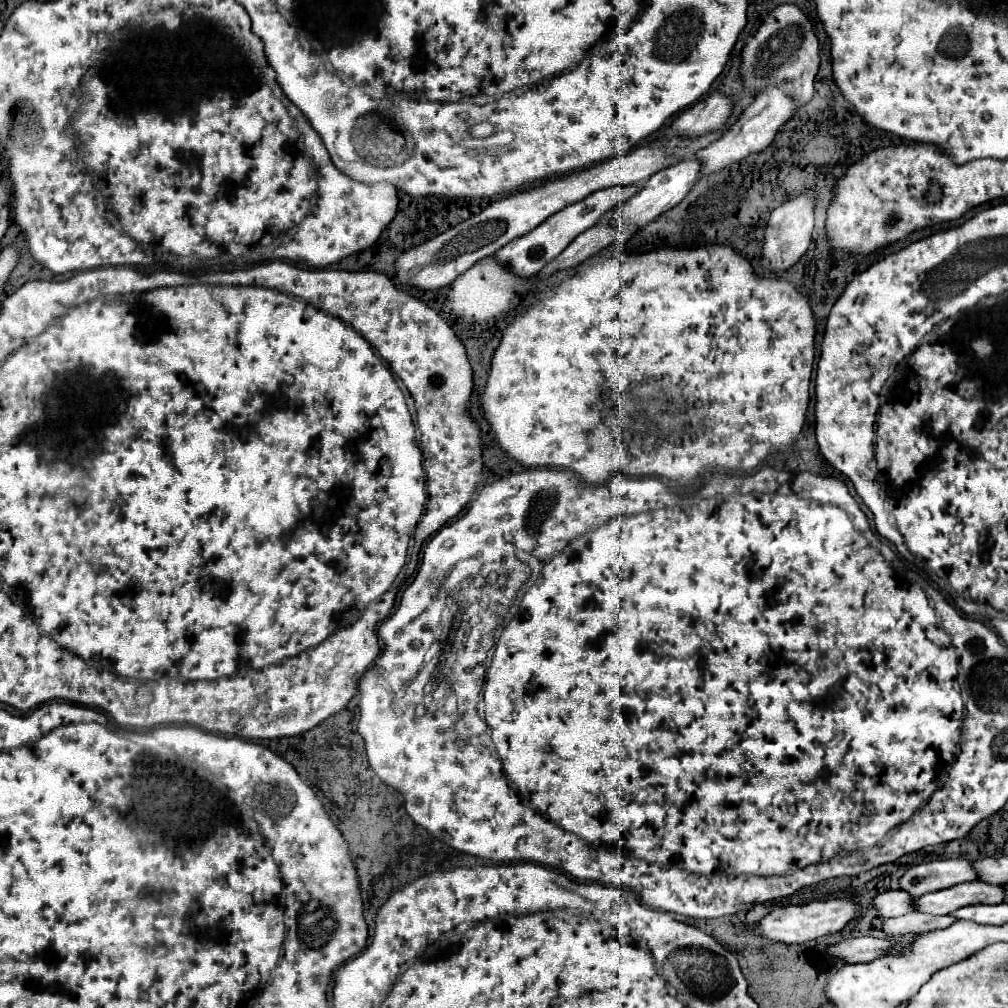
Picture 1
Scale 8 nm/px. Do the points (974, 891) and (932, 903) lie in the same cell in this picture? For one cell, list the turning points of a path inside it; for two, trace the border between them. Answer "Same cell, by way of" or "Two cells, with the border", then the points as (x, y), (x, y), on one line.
Same cell, by way of (954, 901)

